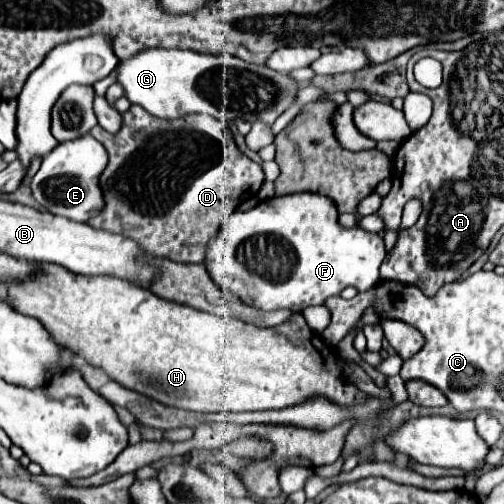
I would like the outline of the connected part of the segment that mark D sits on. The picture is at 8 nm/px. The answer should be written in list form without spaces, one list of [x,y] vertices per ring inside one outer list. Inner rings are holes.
[[[132,105],[122,115],[122,127],[116,135],[106,133],[100,125],[90,131],[106,147],[108,165],[100,175],[104,209],[92,217],[88,225],[126,233],[148,253],[164,259],[202,263],[210,243],[208,233],[216,233],[222,223],[216,219],[228,217],[242,201],[258,193],[264,183],[262,167],[240,153],[236,145],[222,145],[222,153],[218,153],[218,161],[214,161],[210,129],[220,125],[214,117],[194,113],[180,119],[166,119],[166,129],[142,137],[142,141],[134,145],[134,133],[138,133],[138,129],[154,129],[154,125],[158,125],[158,117]]]

